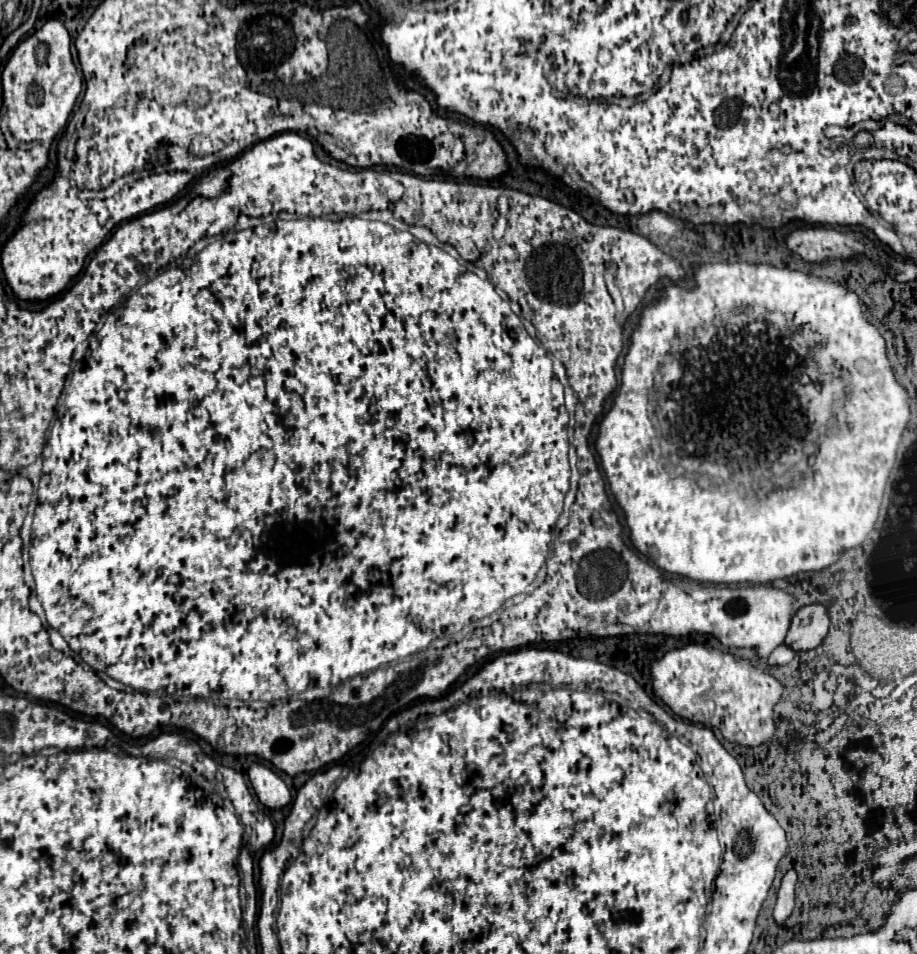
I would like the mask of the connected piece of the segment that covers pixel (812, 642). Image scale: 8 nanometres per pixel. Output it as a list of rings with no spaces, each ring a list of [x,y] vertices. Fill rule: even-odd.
[[[820,604],[804,606],[792,616],[784,644],[790,646],[794,652],[818,648],[824,636],[828,634],[828,628],[830,628],[830,618],[824,606]]]

